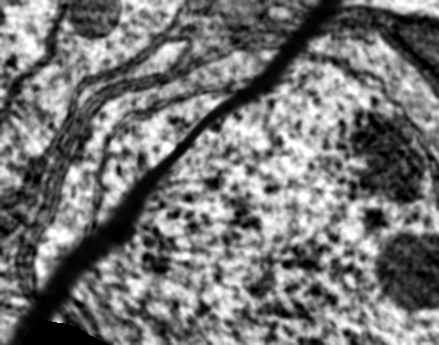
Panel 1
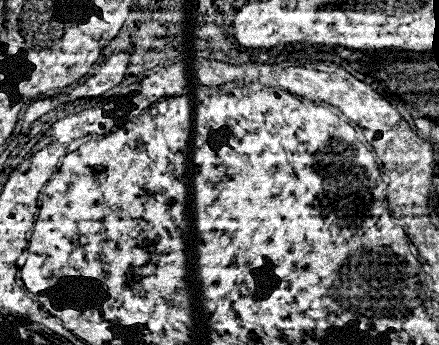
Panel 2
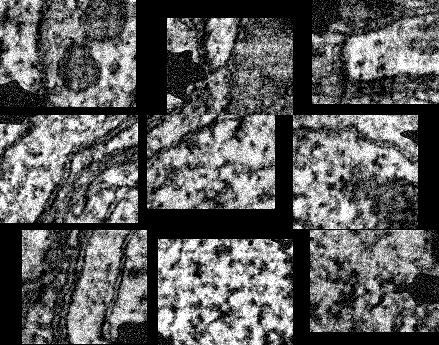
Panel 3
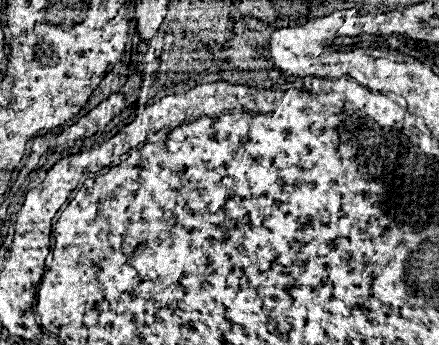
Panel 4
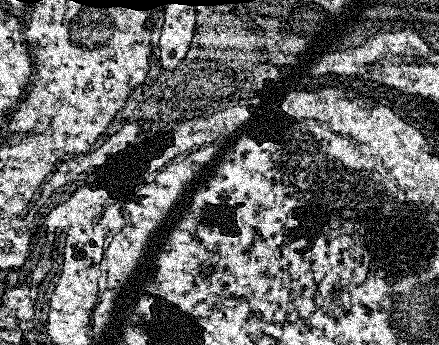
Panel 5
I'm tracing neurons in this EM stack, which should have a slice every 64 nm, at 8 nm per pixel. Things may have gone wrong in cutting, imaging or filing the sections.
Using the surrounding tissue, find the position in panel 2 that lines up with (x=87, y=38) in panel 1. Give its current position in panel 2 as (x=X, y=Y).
(x=35, y=52)

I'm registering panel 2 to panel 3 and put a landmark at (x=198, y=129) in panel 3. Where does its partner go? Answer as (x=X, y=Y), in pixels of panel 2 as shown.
(x=160, y=100)

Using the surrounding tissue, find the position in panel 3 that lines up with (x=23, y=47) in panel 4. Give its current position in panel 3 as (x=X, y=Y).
(x=55, y=63)

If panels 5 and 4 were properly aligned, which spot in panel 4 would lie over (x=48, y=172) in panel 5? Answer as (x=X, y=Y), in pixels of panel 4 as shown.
(x=20, y=152)

